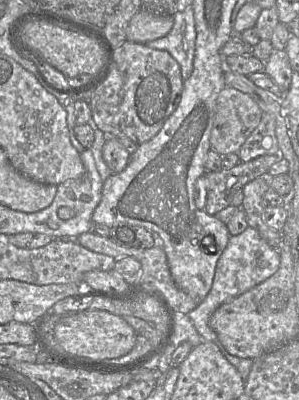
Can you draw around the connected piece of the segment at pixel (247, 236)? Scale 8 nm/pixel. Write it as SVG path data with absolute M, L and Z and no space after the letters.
M248 226L241 234L231 235L227 247L217 262L209 293L194 310L187 314L203 340L213 342L220 348L221 352L227 352L209 325L210 317L225 302L245 293L271 277L278 270L279 265L278 249L271 247L254 228Z

